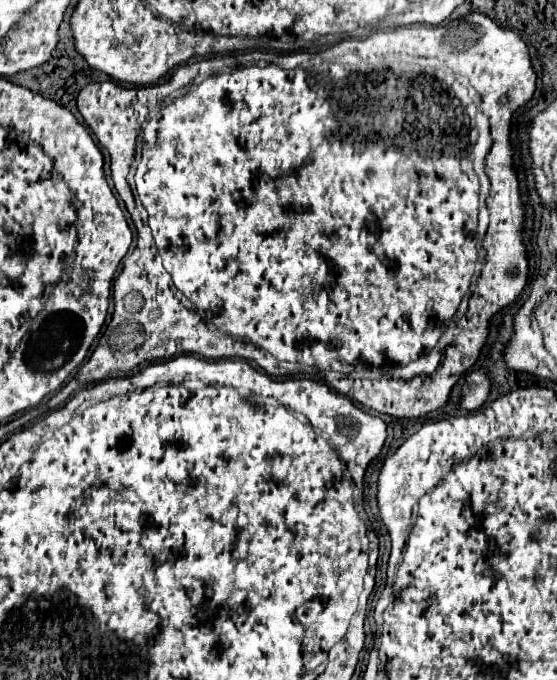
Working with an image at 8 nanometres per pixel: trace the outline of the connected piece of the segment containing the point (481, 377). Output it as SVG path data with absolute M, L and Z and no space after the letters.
M474 370L470 374L466 374L466 380L462 384L462 398L460 398L460 406L464 410L476 410L484 404L484 400L488 398L490 392L490 380L484 372Z

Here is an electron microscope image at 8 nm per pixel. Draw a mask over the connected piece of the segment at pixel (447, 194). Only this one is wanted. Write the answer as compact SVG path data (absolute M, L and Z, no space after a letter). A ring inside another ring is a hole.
M457 6L457 7L456 7L456 8L455 8L455 9L454 9L454 12L452 12L452 14L450 14L450 16L448 16L448 18L446 18L446 20L444 20L444 22L442 22L442 23L441 23L441 24L440 24L440 26L423 26L423 24L410 24L410 26L398 26L398 28L388 28L388 30L376 30L376 32L372 32L372 30L370 30L370 32L368 32L368 30L366 30L366 34L368 34L368 36L362 36L362 34L356 34L356 36L342 36L342 38L338 38L338 36L332 36L332 34L328 34L328 40L340 40L340 42L336 42L336 44L333 44L333 45L330 45L330 46L325 46L325 47L320 47L320 48L319 48L319 51L318 51L318 52L316 52L316 53L309 53L309 52L306 52L306 50L296 50L296 52L289 52L289 53L290 53L290 54L291 54L291 55L288 55L288 56L291 56L291 57L293 57L293 59L294 59L294 60L292 60L292 62L290 62L290 68L280 68L280 66L276 66L276 64L284 64L284 58L280 58L280 56L278 56L278 54L258 54L258 56L252 56L252 52L250 52L250 54L238 54L238 56L220 56L220 58L212 58L212 60L204 60L204 62L208 62L208 64L194 64L194 70L198 70L198 74L202 74L202 70L204 70L204 74L208 74L208 76L206 76L206 78L204 78L204 80L202 80L202 82L200 82L200 84L198 84L198 86L190 86L190 88L188 88L188 92L186 92L186 94L184 94L184 96L180 96L180 98L176 98L176 100L174 100L174 102L170 102L170 104L168 104L168 106L166 106L166 108L162 108L162 110L160 110L160 112L158 112L158 114L154 114L154 116L156 116L156 118L154 118L154 122L150 122L150 128L144 128L144 134L142 134L142 160L140 160L140 164L138 164L138 170L136 170L136 176L134 176L134 180L136 180L136 190L138 190L138 196L140 196L140 200L142 200L142 204L144 204L144 208L146 208L146 210L148 210L148 226L150 226L150 228L152 228L152 232L150 232L150 228L148 228L148 226L146 226L146 224L144 224L144 220L142 220L142 218L140 218L140 212L138 212L138 208L136 208L136 202L134 202L134 196L132 196L132 188L130 188L130 184L128 184L128 180L126 180L126 178L128 178L128 172L130 172L130 166L132 166L132 162L134 162L134 154L136 154L136 140L138 140L138 136L140 136L140 132L142 132L142 128L140 128L140 124L142 124L142 122L144 122L144 120L146 120L146 118L148 118L148 112L150 112L150 106L152 106L152 108L156 108L156 106L158 106L158 104L160 104L160 102L162 102L162 100L164 100L164 98L166 98L166 96L168 96L168 94L170 94L170 90L168 90L168 92L166 92L166 90L164 90L164 86L162 86L162 84L160 84L160 86L144 86L144 88L122 88L122 86L118 86L118 84L114 84L114 82L94 82L94 84L88 84L88 86L84 86L84 88L82 88L82 90L80 90L80 94L78 94L78 100L76 100L76 104L78 104L78 112L80 112L80 114L82 114L82 118L84 118L84 122L86 122L86 124L88 124L88 126L90 126L90 130L92 130L92 132L94 132L94 134L96 134L96 138L98 138L98 142L100 142L100 144L102 144L102 146L106 146L106 148L108 148L108 152L110 152L110 158L112 158L112 180L114 180L114 186L116 186L116 190L118 190L118 194L120 194L120 198L122 198L122 200L124 200L124 204L126 204L126 210L128 210L128 212L130 212L130 216L132 216L132 220L134 220L134 224L136 224L136 228L138 228L138 242L136 242L136 248L134 248L134 252L132 252L132 254L130 254L130 256L128 256L128 258L126 258L126 260L124 260L124 266L122 266L122 272L120 272L120 274L118 274L118 278L116 278L116 282L114 282L114 300L116 300L116 308L114 308L114 314L112 314L112 320L110 320L110 324L108 324L108 326L106 326L106 330L104 330L104 334L102 334L102 336L100 336L100 340L98 340L98 346L96 346L96 350L94 350L94 356L92 356L92 358L90 358L90 360L88 360L88 364L90 364L90 368L86 368L86 372L84 372L84 374L86 374L86 376L88 376L88 378L90 378L90 382L96 382L96 378L98 378L98 380L100 380L100 378L110 378L110 376L114 376L114 374L116 374L116 372L130 372L130 370L134 370L134 368L138 368L138 366L140 366L140 364L146 364L146 362L156 362L156 360L170 360L170 358L174 358L174 356L180 356L180 354L200 354L200 356L204 356L204 358L210 358L210 360L212 360L212 324L214 324L214 326L220 326L220 328L222 328L222 330L224 330L224 358L246 358L246 360L254 360L254 362L256 362L256 364L260 364L260 366L262 366L262 368L264 368L264 362L266 362L266 356L264 356L264 354L262 354L262 350L266 350L266 352L270 352L270 354L272 354L272 356L276 356L276 358L278 358L278 360L286 360L286 362L306 362L306 364L310 364L310 366L316 366L316 369L317 369L317 370L318 370L318 371L324 371L324 372L325 372L325 371L326 371L326 370L327 370L327 371L326 371L326 383L327 383L327 384L328 384L328 385L329 385L329 386L330 386L330 387L331 387L331 388L332 388L332 389L333 389L333 390L336 390L336 392L338 392L338 394L344 394L344 396L348 396L348 398L354 398L354 400L356 400L356 402L360 402L360 404L362 404L362 406L366 406L366 408L372 408L372 410L376 410L376 412L382 412L382 414L390 414L390 416L398 416L398 418L414 418L414 416L422 416L422 414L428 414L428 412L432 412L432 410L438 410L438 408L442 408L442 406L444 406L444 404L446 404L446 402L448 402L448 396L450 396L450 390L452 390L452 386L454 386L454 384L456 384L456 382L458 382L458 378L460 378L460 376L462 376L462 374L464 374L464 372L466 372L466 370L470 370L470 366L472 366L472 364L474 364L474 362L476 362L476 358L478 358L478 354L480 354L480 348L482 348L482 344L484 344L484 340L486 340L486 336L488 336L488 326L490 326L490 322L488 322L488 320L490 320L490 318L492 318L492 316L494 316L494 312L498 312L498 310L500 310L500 308L504 308L504 306L508 306L508 304L510 304L510 302L512 302L512 300L514 300L514 298L516 298L516 296L518 296L518 294L520 294L520 292L522 292L522 288L524 288L524 284L526 284L526 274L528 274L528 262L526 262L526 250L524 250L524 246L522 246L522 218L524 218L524 210L522 210L522 202L520 202L520 194L518 194L518 178L516 178L516 174L514 174L514 170L512 170L512 148L510 148L510 138L508 138L508 132L510 132L510 116L512 116L512 114L514 114L514 113L515 113L515 112L516 112L516 111L517 111L517 110L518 110L518 109L519 109L519 108L520 108L520 106L522 106L522 104L526 104L526 102L528 102L528 100L530 100L530 98L532 98L532 94L534 94L534 90L536 90L536 74L534 74L534 70L532 70L532 64L530 64L530 54L528 54L528 48L526 48L526 44L524 44L524 42L522 42L522 38L520 38L520 36L518 36L518 34L514 34L514 32L512 32L512 30L504 30L504 28L500 28L500 26L498 26L498 24L494 24L494 22L492 22L492 20L490 20L490 18L488 18L488 16L486 16L486 14L480 14L480 12L472 12L472 14L466 14L466 16L464 16L464 18L460 18L460 16L458 16L458 15L460 15L460 10L457 10L457 9L458 9L458 6ZM312 62L332 62L332 64L330 64L330 70L328 70L328 74L330 74L330 78L332 78L332 80L330 80L330 82L328 82L328 80L326 80L326 78L324 78L324 76L322 76L322 74L320 74L320 76L318 76L318 78L316 78L316 84L310 84L310 80L312 80ZM502 96L506 96L506 97L507 97L507 99L508 99L508 100L504 100L504 102L500 102L500 100L501 100L501 98L502 98ZM474 116L476 116L476 117L475 117L475 122L477 122L477 129L478 129L478 130L479 130L479 135L478 135L478 138L477 138L477 140L476 140L476 143L475 143L475 144L474 144L474 145L473 145L473 146L472 146L472 140L470 140L470 132L472 132L472 128L474 128ZM474 234L476 234L476 235L478 235L478 236L481 236L481 237L482 237L482 236L484 236L484 240L482 240L482 248L484 248L484 250L486 250L486 253L479 253L479 265L477 265L477 269L479 269L479 270L481 270L481 269L482 269L482 274L480 274L480 278L478 278L478 286L476 286L476 292L474 292L474 294L472 294L472 298L470 298L470 306L468 306L468 301L469 301L469 298L467 298L467 299L466 299L466 296L464 296L464 294L466 294L466 292L468 292L468 286L470 286L470 280L472 280L472 276L474 276L474 266L476 266L476 260L478 260L478 240L476 240L476 236L474 236ZM451 330L458 330L458 334L456 334L456 340L454 340L454 344L452 344L452 340L451 340L451 339L450 339L450 332L451 332ZM384 362L388 362L388 364L389 364L389 366L388 366L388 368L386 368L386 367L385 367L385 366L384 366L384 367L381 367L381 368L379 368L379 369L374 369L374 368L378 368L378 364L384 364ZM408 362L412 362L412 374L413 374L413 375L414 375L414 378L410 378L410 380L394 380L394 379L396 379L396 378L393 378L393 377L392 377L392 368L393 368L393 366L402 366L402 364L408 364ZM352 368L354 368L354 372L358 372L358 370L360 370L360 368L370 368L370 370L371 370L371 371L372 371L372 373L374 373L374 376L375 376L375 377L374 377L374 378L373 378L373 380L368 380L368 378L362 378L362 380L354 380L354 378L348 378L348 376L347 376L347 370L352 370Z

